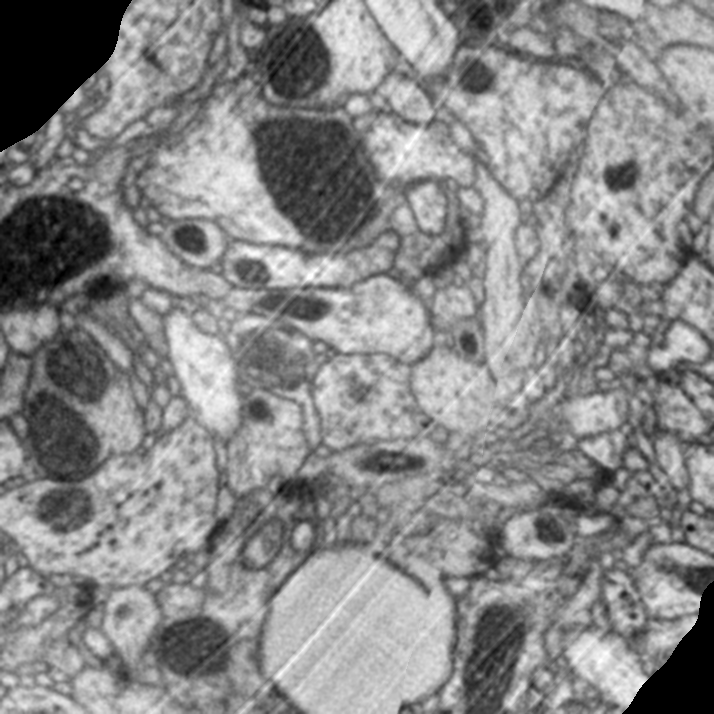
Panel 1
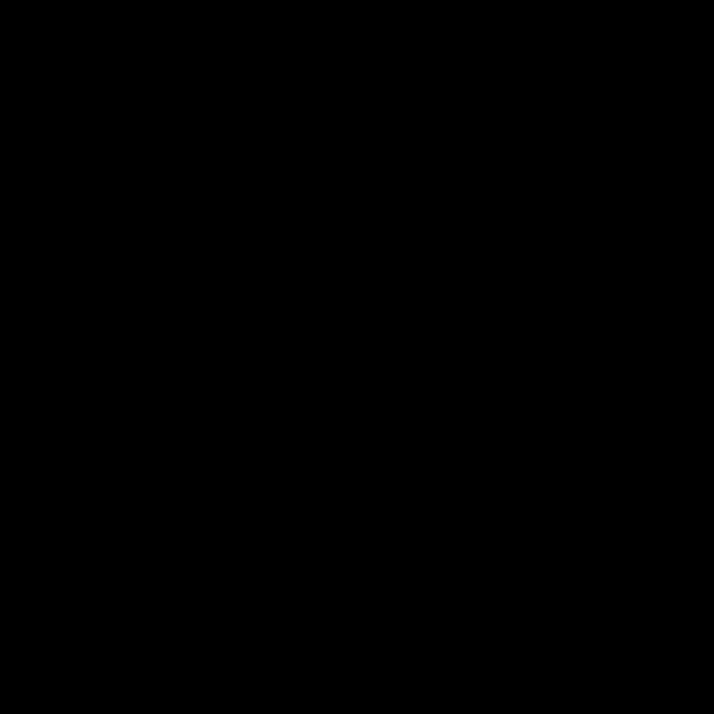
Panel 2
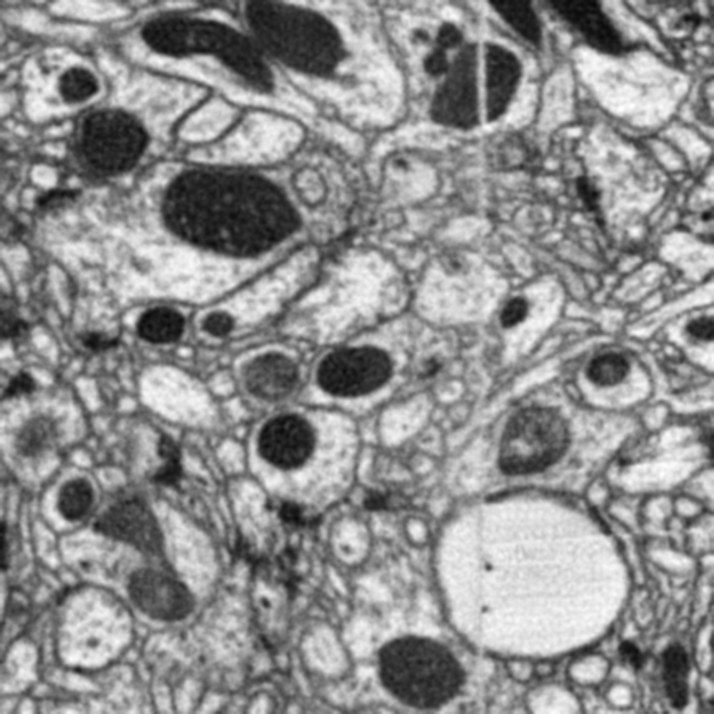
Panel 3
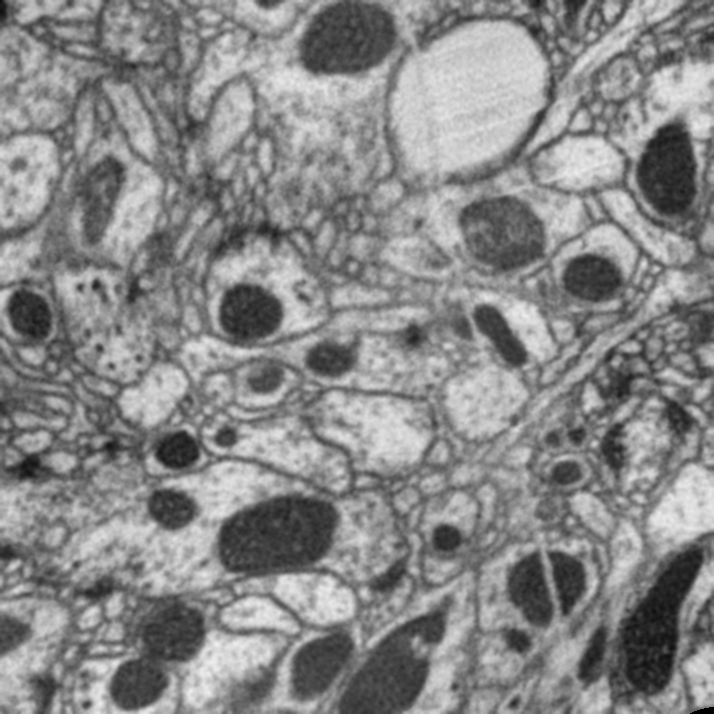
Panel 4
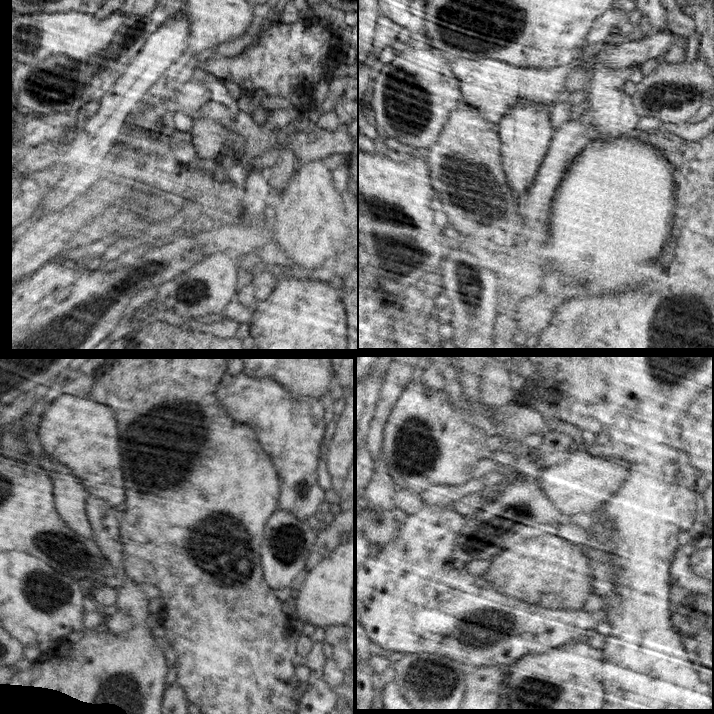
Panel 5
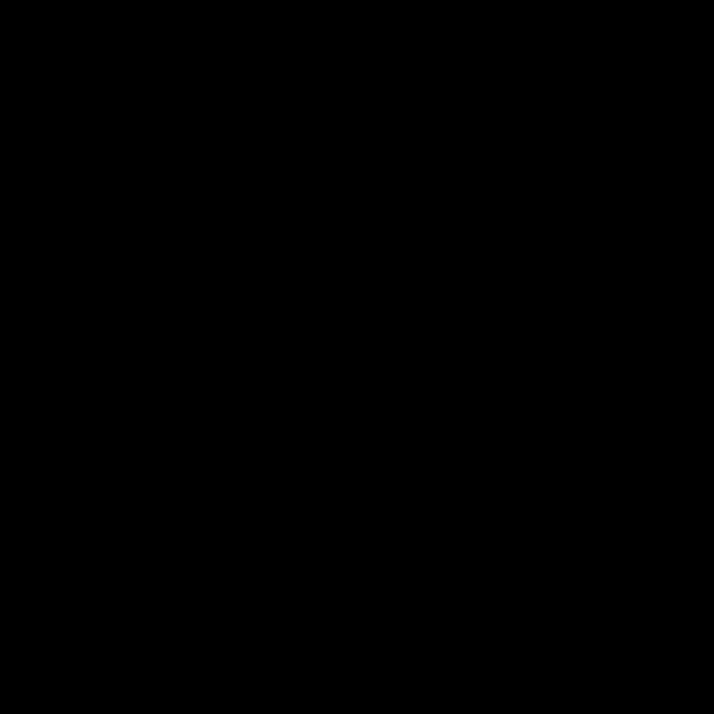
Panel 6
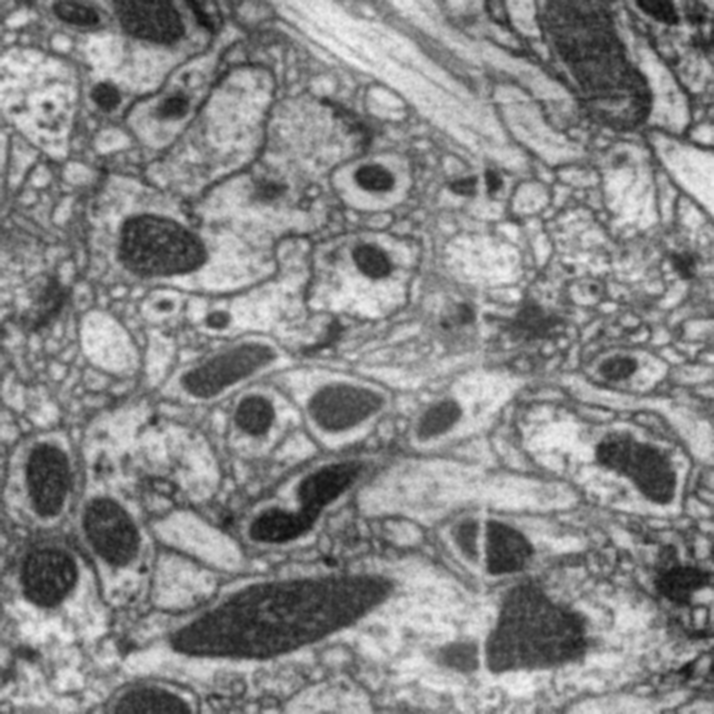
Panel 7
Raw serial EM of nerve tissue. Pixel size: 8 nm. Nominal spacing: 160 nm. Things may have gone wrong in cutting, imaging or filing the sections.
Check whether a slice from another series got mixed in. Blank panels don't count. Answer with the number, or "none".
none

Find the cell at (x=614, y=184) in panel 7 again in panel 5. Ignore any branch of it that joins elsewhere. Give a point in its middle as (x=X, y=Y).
(x=215, y=14)

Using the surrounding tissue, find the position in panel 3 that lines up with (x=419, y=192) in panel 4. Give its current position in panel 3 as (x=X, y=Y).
(x=461, y=504)

